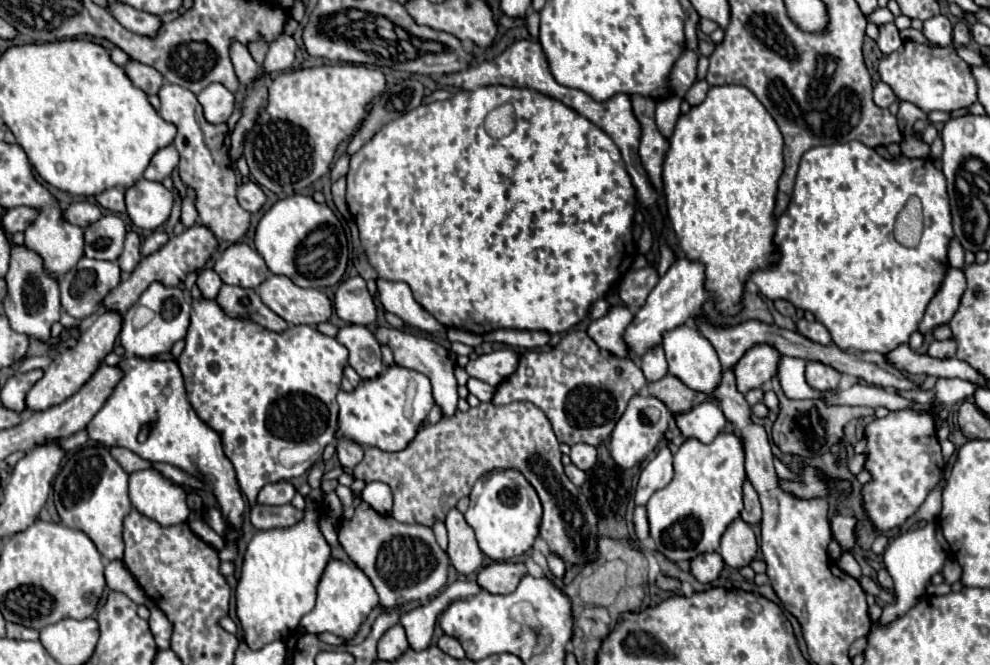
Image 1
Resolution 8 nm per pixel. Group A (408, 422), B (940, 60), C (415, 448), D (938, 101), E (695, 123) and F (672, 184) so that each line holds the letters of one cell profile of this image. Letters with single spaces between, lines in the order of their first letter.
A
B D
C
E F

